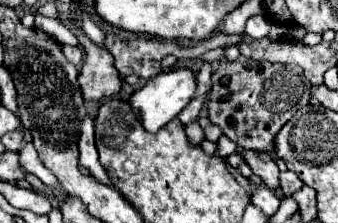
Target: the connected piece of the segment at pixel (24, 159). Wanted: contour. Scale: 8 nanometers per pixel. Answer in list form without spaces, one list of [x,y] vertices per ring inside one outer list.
[[[25,144],[23,152],[21,152],[21,160],[19,160],[21,168],[27,170],[27,172],[33,172],[43,184],[53,184],[53,188],[59,188],[59,180],[41,164],[33,144]]]

